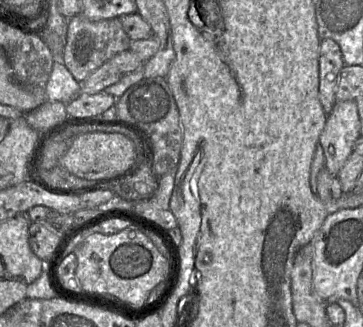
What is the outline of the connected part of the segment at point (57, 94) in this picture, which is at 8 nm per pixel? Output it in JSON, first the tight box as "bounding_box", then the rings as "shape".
{"bounding_box":[45,60,80,103],"shape":[[[56,60],[45,85],[47,101],[69,103],[79,94],[80,83],[73,77],[62,60]]]}

